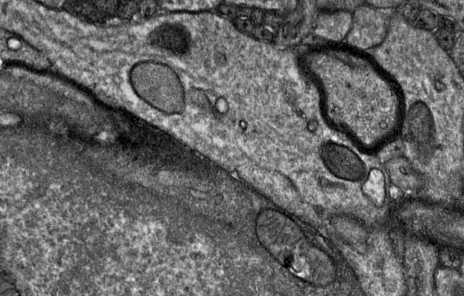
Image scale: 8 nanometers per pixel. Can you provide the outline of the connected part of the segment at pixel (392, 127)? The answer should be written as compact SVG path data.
M341 53L315 54L308 59L310 68L321 79L327 94L327 121L353 140L355 144L371 148L381 146L388 138L399 133L403 126L401 101L388 80L366 61Z

